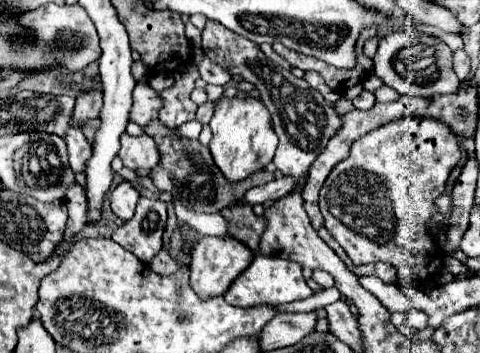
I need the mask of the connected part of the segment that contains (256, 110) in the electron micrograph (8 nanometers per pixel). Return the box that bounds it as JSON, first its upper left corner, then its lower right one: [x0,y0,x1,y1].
[211,97,277,181]

